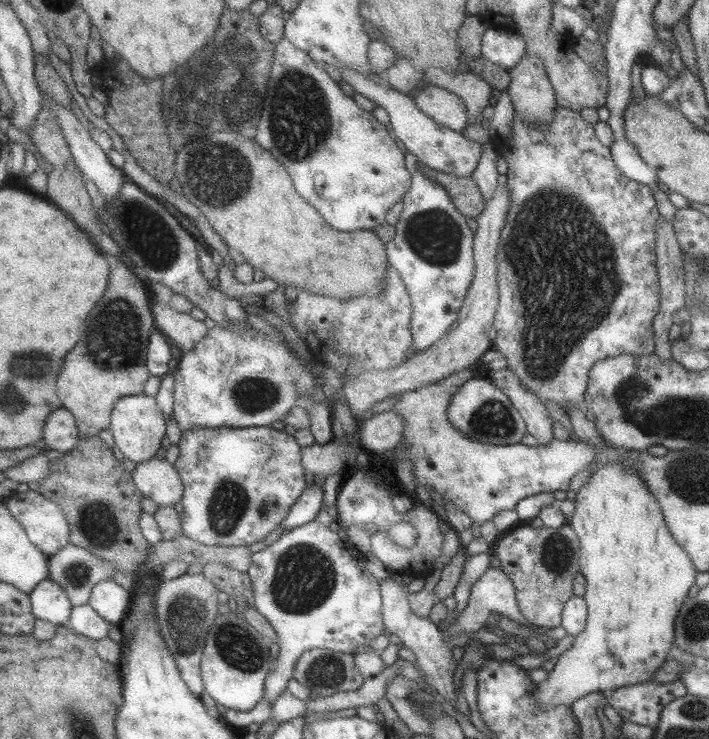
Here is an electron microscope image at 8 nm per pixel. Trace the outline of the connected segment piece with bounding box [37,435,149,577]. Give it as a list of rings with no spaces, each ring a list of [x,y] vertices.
[[[79,435],[75,448],[52,459],[49,470],[47,477],[38,482],[37,491],[62,510],[69,526],[69,543],[113,563],[117,570],[132,577],[147,557],[149,543],[137,525],[142,494],[122,461],[97,436]]]

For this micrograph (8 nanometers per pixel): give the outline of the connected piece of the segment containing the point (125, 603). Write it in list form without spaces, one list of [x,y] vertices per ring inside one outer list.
[[[111,579],[101,580],[93,584],[87,603],[103,620],[119,626],[129,611],[131,592]]]

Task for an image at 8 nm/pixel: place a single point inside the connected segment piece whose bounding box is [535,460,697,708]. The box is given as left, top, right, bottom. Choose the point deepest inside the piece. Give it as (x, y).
(636, 576)

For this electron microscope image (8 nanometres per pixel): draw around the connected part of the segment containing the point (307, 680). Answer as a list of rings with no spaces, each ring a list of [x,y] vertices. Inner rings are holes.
[[[321,647],[307,649],[299,656],[292,679],[309,688],[309,701],[358,690],[364,680],[354,666],[354,655]]]

